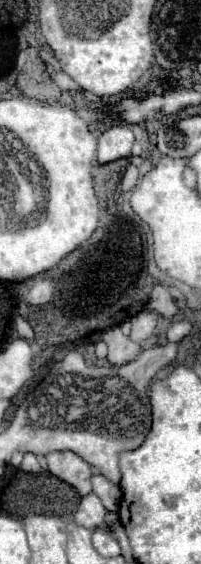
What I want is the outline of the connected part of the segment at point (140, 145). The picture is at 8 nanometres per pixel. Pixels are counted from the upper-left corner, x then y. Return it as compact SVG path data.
M128 124L128 126L130 126L130 130L132 130L132 134L134 134L134 144L132 144L132 148L130 148L130 156L126 156L126 158L131 157L131 156L142 156L142 155L146 154L147 152L149 152L149 150L151 149L151 143L150 143L150 140L149 140L148 132L143 127L140 127L138 125L129 125Z

